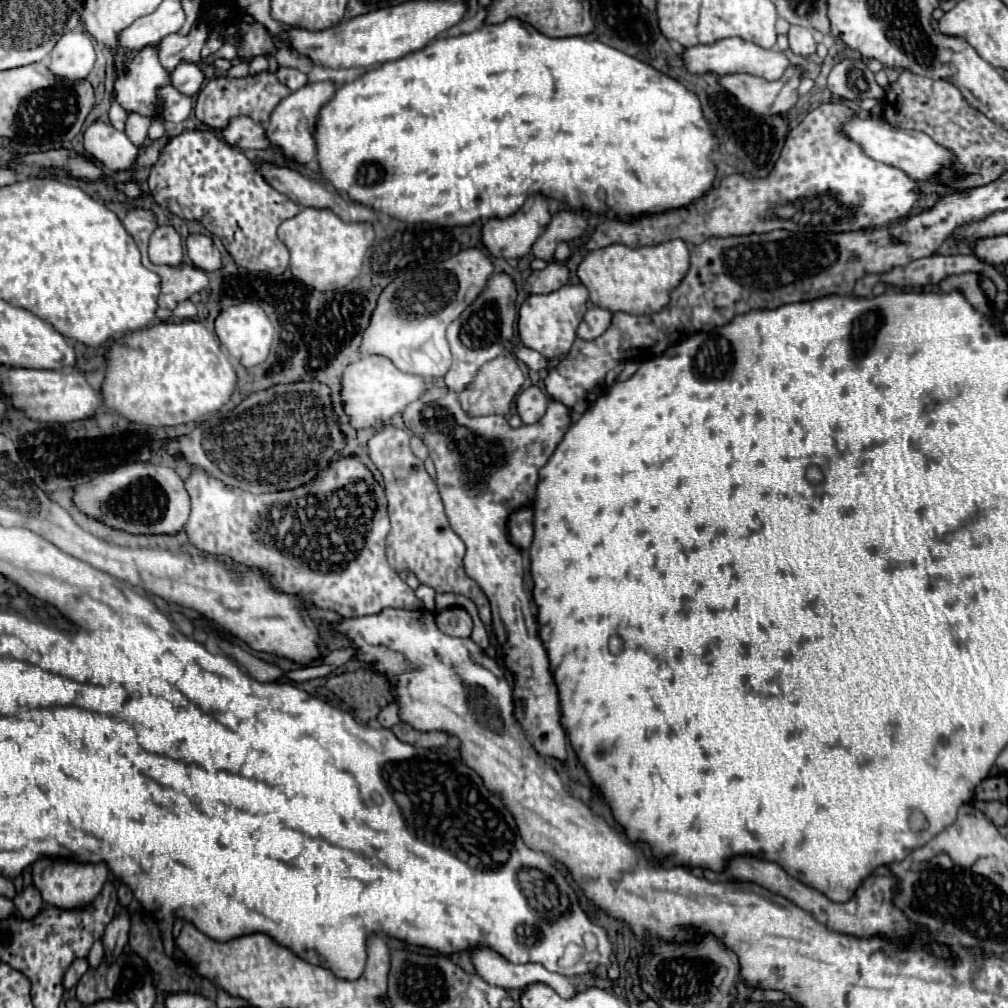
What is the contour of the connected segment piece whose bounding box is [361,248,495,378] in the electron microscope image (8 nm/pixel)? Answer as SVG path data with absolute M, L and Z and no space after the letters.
M465 248L453 258L439 262L427 270L419 272L407 272L397 276L383 292L377 302L377 310L373 312L373 322L369 324L369 330L365 330L365 338L361 344L361 354L381 354L387 356L401 372L417 374L423 378L441 378L449 370L451 352L449 342L445 336L447 326L459 318L459 314L471 306L477 296L485 290L487 280L491 278L495 266L493 262L479 250L479 248Z

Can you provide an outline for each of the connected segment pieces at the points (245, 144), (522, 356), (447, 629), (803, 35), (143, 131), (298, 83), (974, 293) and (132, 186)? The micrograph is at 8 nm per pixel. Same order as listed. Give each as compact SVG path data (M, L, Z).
M245 116L231 118L229 124L225 128L221 128L221 134L223 134L223 140L229 146L235 146L235 148L241 148L241 150L271 148L271 144L265 140L263 128L259 124L255 124L251 118L245 118Z
M517 346L515 356L517 356L521 362L525 362L529 368L533 368L533 370L547 368L547 358L543 358L541 354L537 354L535 350L529 350L529 348L525 348L525 346Z
M457 606L445 608L435 614L435 622L439 630L449 636L459 636L459 638L471 636L467 634L467 610L465 608L457 608Z
M791 26L787 38L789 38L789 48L791 48L795 54L805 56L805 58L811 56L811 54L815 54L817 42L815 42L811 30L807 30L807 28L803 28L803 26Z
M129 114L127 124L125 124L125 134L135 146L141 146L143 140L147 138L147 128L153 118L141 118L139 114Z
M279 66L277 68L277 78L281 84L285 84L289 90L299 90L307 84L307 74L295 70L295 68L285 68L285 66Z
M965 272L959 276L947 276L941 280L941 290L943 292L953 292L953 290L961 290L963 296L967 298L967 302L977 308L983 314L991 314L989 302L985 298L985 294L979 288L979 274L977 272Z
M119 182L117 188L127 196L127 198L143 198L145 192L141 190L141 186L137 182Z

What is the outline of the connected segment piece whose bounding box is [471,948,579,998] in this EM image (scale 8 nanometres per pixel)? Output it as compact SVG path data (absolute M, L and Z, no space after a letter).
M487 948L473 950L471 958L481 978L505 990L525 990L527 986L541 982L551 986L561 998L573 998L579 992L573 982L561 974L549 972L543 964L513 964Z

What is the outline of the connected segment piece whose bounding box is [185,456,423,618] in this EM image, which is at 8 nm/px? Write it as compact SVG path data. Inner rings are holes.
M357 456L333 462L325 478L317 478L309 486L297 490L251 494L231 488L217 478L209 478L203 470L193 470L185 480L191 496L191 516L185 524L189 542L209 554L227 554L237 564L259 568L275 582L279 590L299 594L317 608L329 608L343 618L379 614L383 608L421 610L423 602L413 594L405 580L389 566L385 558L385 536L389 532L387 498L373 474Z

